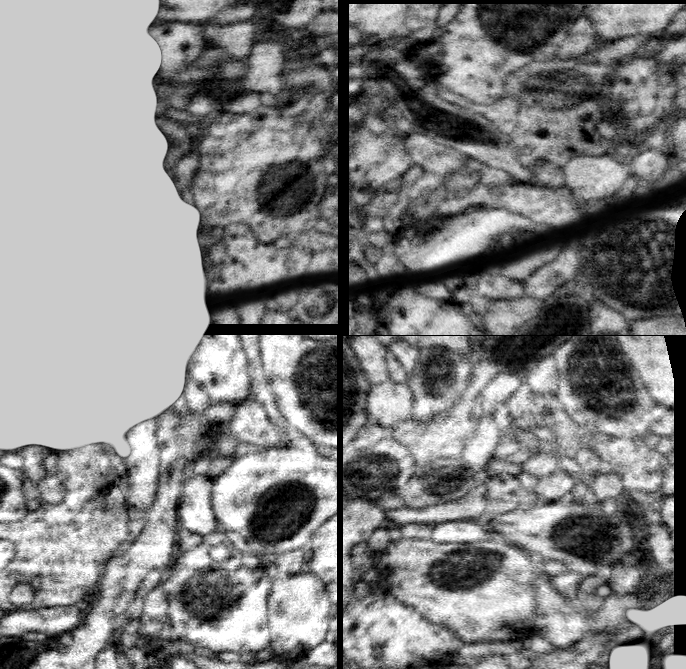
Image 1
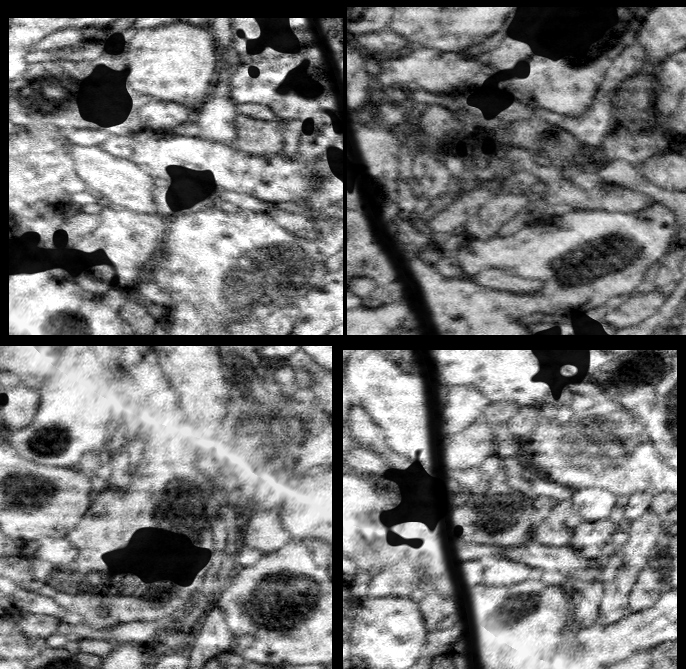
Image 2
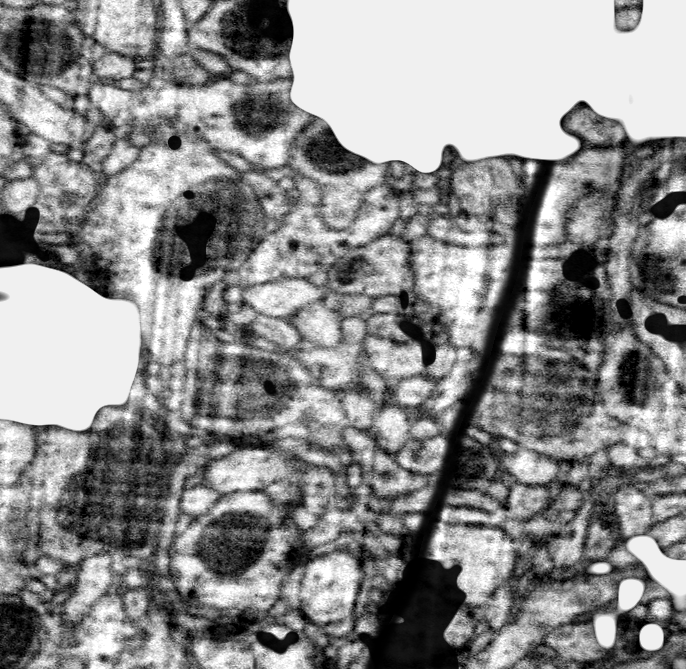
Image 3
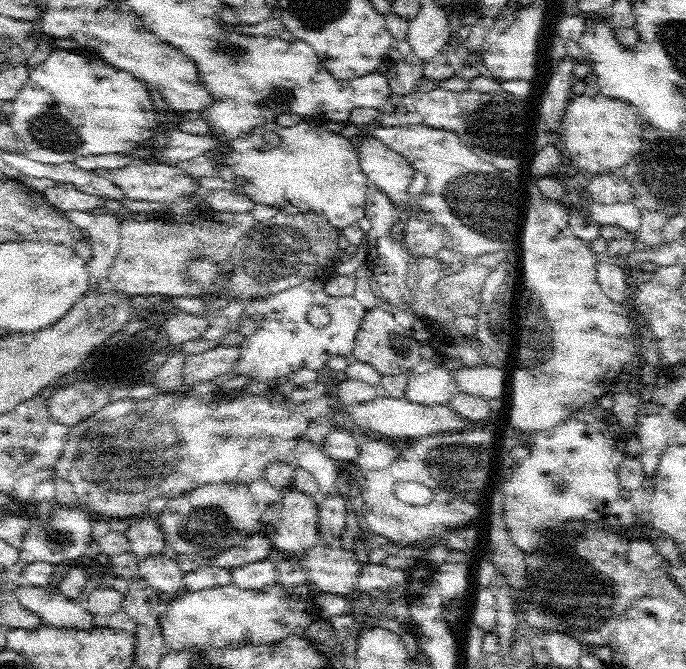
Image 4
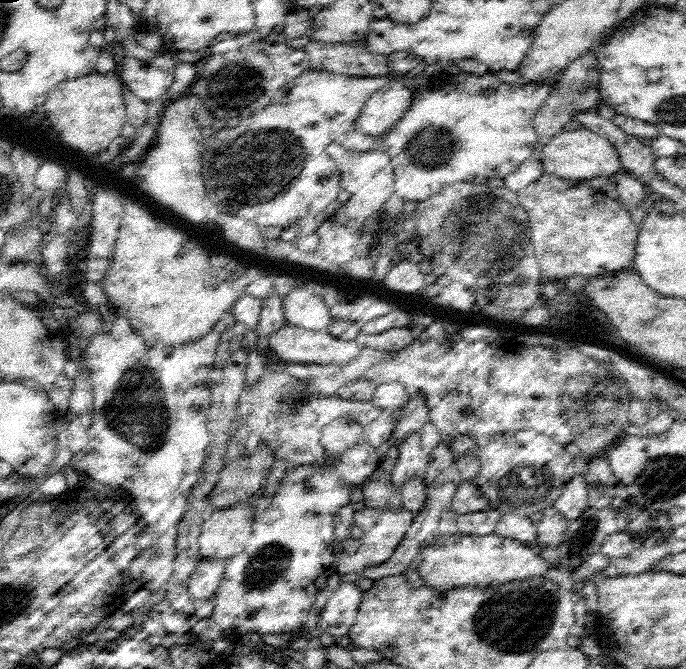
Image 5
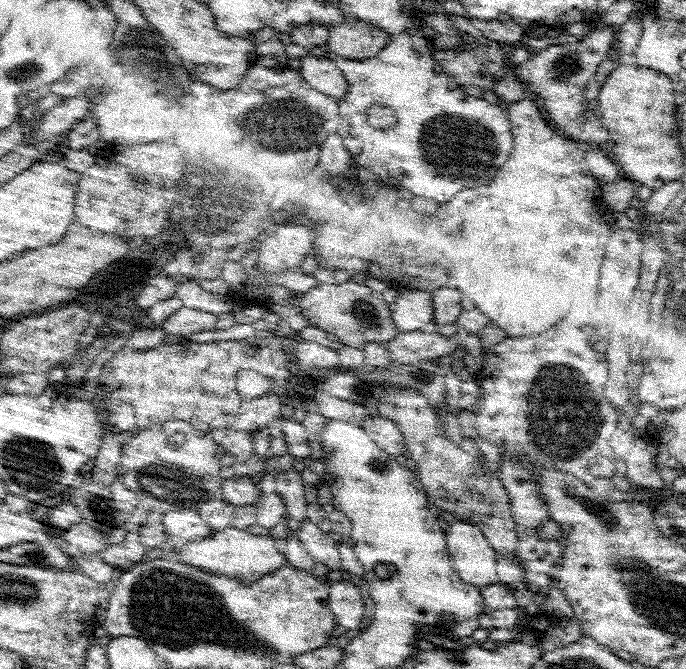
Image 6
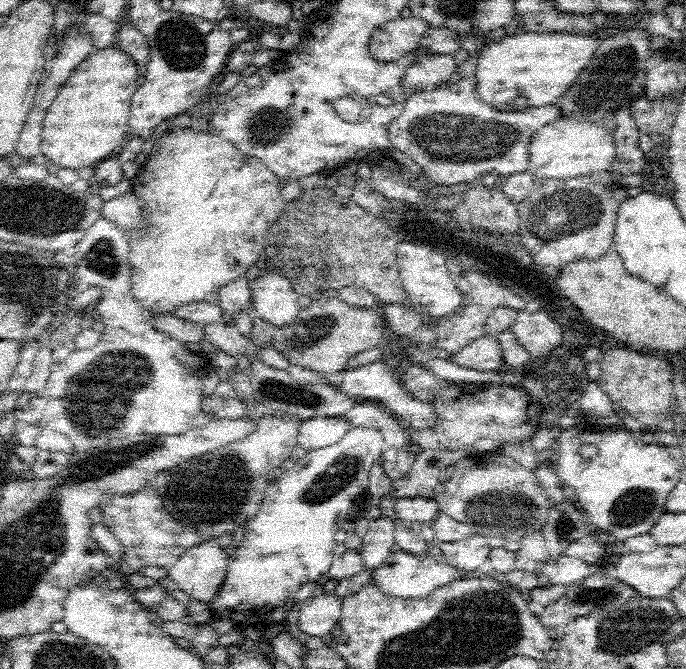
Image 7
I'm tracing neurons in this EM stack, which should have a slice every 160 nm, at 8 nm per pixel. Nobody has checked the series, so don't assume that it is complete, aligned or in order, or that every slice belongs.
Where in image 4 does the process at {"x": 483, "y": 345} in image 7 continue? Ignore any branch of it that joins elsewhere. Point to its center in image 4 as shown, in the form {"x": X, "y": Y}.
{"x": 216, "y": 362}

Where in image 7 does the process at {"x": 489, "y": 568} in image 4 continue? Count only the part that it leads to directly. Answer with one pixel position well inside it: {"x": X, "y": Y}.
{"x": 199, "y": 573}

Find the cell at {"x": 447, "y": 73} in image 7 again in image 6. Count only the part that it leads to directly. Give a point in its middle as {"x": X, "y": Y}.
{"x": 319, "y": 73}

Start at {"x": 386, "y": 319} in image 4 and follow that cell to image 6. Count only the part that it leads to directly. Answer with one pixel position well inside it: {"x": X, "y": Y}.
{"x": 345, "y": 314}

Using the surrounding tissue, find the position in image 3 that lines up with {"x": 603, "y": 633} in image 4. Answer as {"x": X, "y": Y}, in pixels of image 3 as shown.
{"x": 72, "y": 526}

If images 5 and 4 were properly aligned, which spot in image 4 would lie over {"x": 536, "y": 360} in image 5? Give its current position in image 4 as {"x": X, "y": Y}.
{"x": 204, "y": 402}

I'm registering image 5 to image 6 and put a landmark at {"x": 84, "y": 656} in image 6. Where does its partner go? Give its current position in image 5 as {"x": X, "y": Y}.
{"x": 600, "y": 668}

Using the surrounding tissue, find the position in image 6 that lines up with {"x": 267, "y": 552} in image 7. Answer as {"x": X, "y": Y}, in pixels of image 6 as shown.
{"x": 412, "y": 546}

